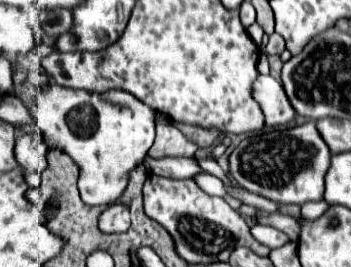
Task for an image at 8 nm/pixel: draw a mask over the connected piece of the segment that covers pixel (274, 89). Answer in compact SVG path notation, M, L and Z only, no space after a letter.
M258 75L254 81L254 99L262 105L268 127L286 125L296 117L296 111L290 105L284 87L270 75Z

